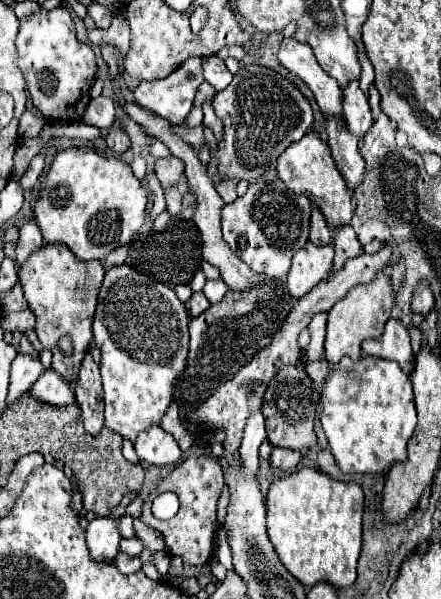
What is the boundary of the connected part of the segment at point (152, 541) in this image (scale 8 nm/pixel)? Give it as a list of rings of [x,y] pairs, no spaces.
[[[139,518],[135,520],[133,526],[135,526],[135,534],[137,534],[137,538],[141,538],[143,544],[145,544],[151,552],[163,552],[163,550],[167,550],[161,532],[155,532],[155,530],[149,528],[147,524],[143,524]]]

